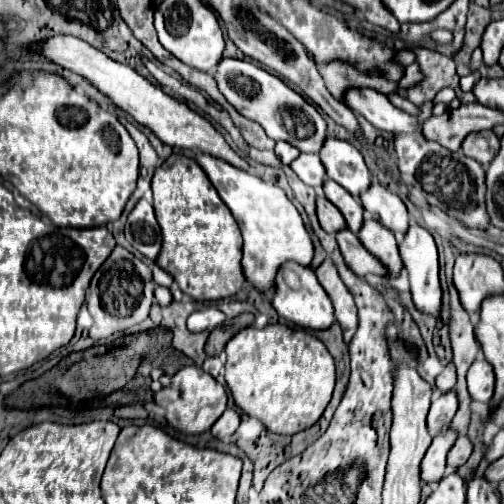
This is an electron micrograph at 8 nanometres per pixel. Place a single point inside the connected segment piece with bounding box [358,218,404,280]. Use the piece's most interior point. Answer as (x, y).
(381, 242)

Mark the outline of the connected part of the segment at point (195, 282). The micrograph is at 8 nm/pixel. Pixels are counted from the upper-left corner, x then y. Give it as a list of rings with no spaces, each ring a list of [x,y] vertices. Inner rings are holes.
[[[172,154],[154,172],[152,192],[154,212],[162,230],[162,252],[156,264],[172,274],[180,290],[194,300],[234,296],[246,282],[240,266],[242,236],[198,162],[184,154]]]

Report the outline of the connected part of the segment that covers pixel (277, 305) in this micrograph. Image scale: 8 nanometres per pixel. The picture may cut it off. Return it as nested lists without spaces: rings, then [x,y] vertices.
[[[286,262],[286,266],[278,270],[278,278],[276,278],[274,294],[270,296],[270,302],[272,302],[272,308],[278,312],[278,316],[302,328],[324,330],[334,322],[334,308],[324,288],[318,284],[314,270],[308,266],[298,266],[296,262]]]

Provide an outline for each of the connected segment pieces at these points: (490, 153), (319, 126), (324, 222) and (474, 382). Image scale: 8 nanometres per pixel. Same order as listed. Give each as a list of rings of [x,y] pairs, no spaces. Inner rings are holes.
[[[480,130],[464,138],[460,152],[466,154],[468,158],[474,158],[476,162],[482,164],[482,168],[486,168],[498,154],[498,148],[500,148],[500,138],[492,130]]]
[[[224,58],[214,74],[224,98],[246,118],[258,122],[272,140],[284,140],[300,152],[316,154],[326,140],[326,120],[314,104],[286,86],[278,76],[238,58]]]
[[[324,196],[316,198],[316,214],[320,220],[320,226],[328,232],[328,234],[336,234],[338,230],[342,230],[346,226],[342,214],[338,208],[332,206],[332,202],[328,202]]]
[[[476,360],[468,370],[468,392],[472,400],[490,402],[494,396],[494,372],[486,360]]]

